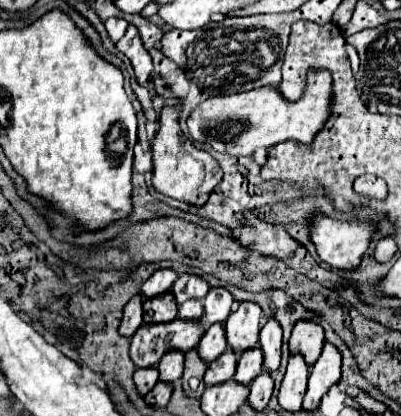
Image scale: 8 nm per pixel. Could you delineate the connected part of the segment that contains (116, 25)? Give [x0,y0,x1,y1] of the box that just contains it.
[105,17,127,41]

